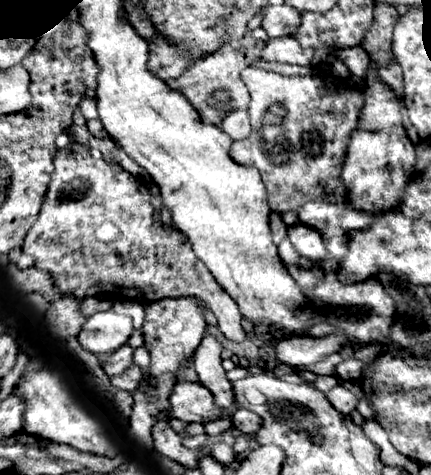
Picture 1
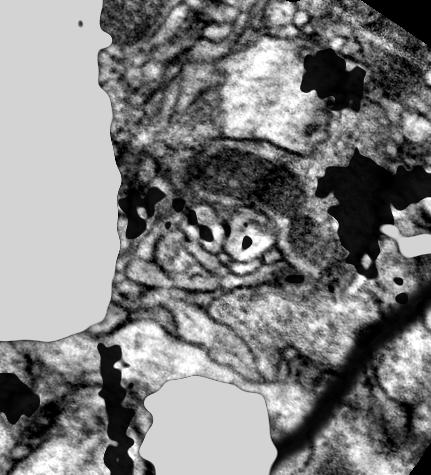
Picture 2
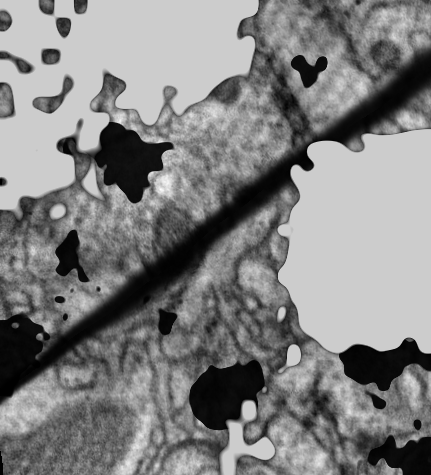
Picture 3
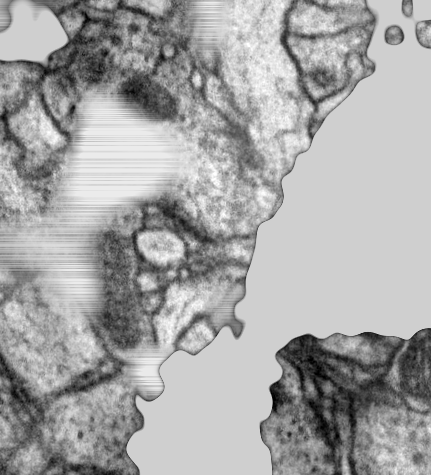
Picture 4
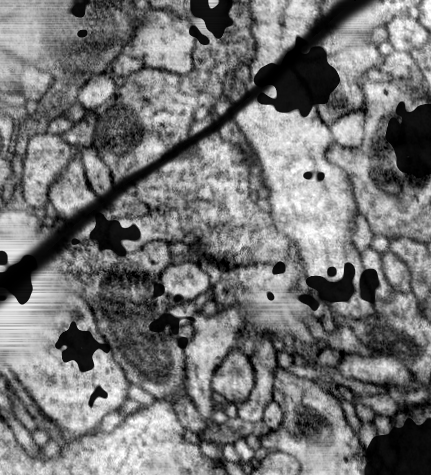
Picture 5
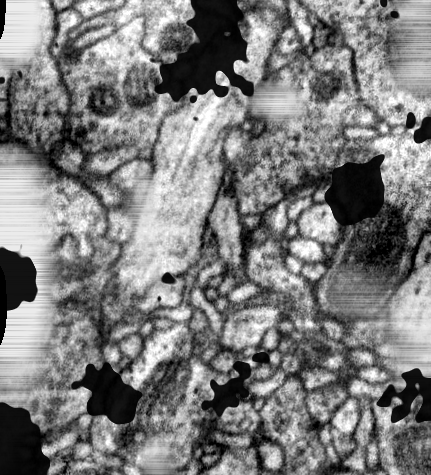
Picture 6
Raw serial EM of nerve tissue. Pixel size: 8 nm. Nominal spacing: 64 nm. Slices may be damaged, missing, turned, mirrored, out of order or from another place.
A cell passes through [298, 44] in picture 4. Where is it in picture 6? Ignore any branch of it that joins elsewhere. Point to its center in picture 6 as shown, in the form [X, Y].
[175, 30]

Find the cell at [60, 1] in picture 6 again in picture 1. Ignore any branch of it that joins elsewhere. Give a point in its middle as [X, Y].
[355, 58]

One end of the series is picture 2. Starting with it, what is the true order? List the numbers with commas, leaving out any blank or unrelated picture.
2, 6, 3, 1, 5, 4

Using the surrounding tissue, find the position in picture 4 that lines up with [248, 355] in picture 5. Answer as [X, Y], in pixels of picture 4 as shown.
[215, 322]

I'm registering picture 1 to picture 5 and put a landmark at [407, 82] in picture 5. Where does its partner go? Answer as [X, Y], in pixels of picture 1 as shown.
[285, 59]

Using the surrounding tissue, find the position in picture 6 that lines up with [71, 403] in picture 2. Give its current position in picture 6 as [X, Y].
[85, 263]

